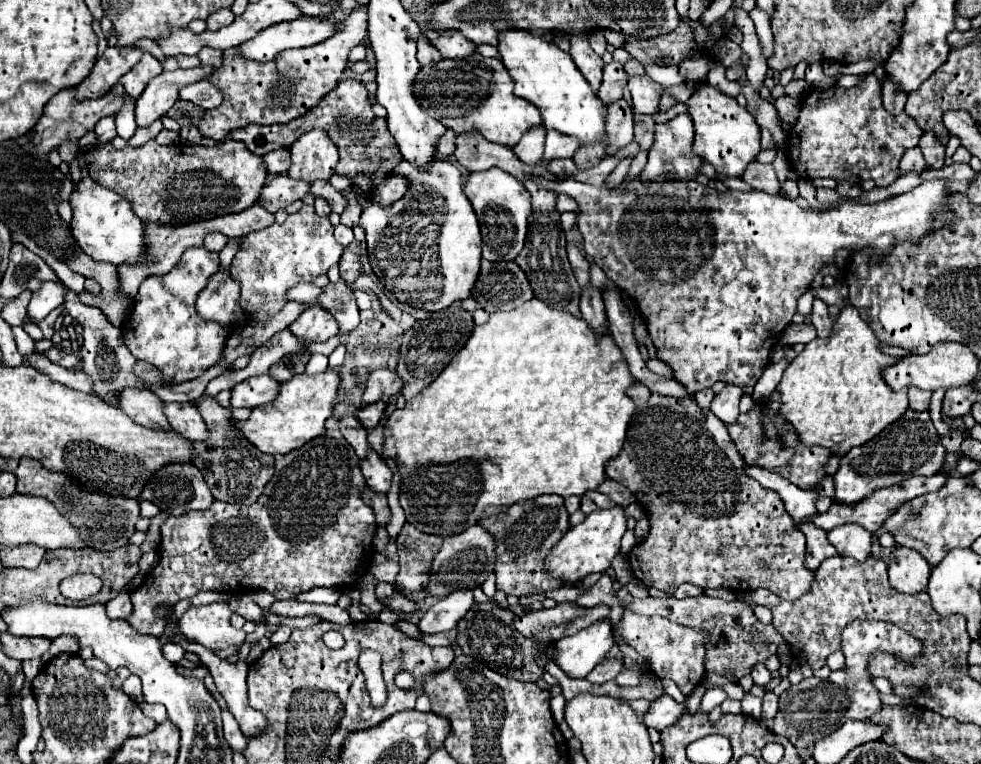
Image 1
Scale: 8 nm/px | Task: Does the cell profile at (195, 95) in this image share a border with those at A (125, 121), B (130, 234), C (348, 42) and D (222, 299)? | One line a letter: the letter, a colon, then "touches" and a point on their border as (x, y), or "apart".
A: apart
B: apart
C: touches (221, 92)
D: apart

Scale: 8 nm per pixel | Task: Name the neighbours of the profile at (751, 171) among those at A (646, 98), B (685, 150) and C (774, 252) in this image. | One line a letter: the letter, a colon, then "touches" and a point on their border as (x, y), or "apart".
A: apart
B: apart
C: touches (765, 192)

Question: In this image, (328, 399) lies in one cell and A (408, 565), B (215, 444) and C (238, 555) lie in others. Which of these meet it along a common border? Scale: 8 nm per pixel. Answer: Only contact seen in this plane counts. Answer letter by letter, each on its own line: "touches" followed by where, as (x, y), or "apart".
A: apart
B: touches (249, 440)
C: touches (307, 441)

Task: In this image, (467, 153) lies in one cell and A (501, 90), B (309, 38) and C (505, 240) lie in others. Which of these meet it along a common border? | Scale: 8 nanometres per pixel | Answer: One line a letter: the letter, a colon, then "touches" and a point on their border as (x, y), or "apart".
A: touches (485, 138)
B: apart
C: touches (501, 170)

